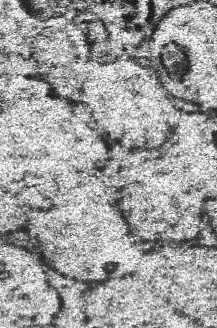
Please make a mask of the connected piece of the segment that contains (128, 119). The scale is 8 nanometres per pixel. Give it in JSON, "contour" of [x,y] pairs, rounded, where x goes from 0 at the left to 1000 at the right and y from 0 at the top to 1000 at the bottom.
{"contour":[[[558,180],[521,192],[456,192],[410,223],[382,265],[382,308],[401,314],[419,351],[502,405],[502,418],[576,454],[742,442],[770,424],[770,405],[806,393],[806,332],[779,314],[742,314],[724,296],[751,296],[760,308],[760,284],[733,284],[705,223],[659,192]]]}

